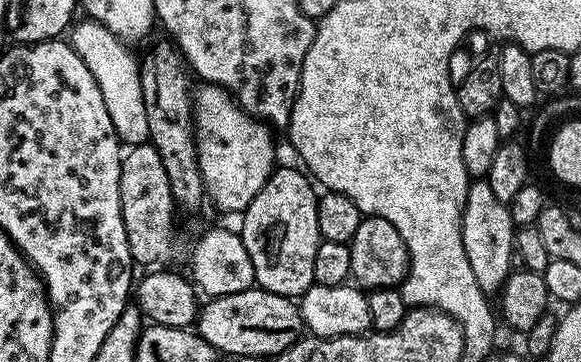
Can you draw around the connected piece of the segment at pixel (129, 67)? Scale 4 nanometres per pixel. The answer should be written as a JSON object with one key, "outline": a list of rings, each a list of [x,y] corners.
{"outline":[[[92,20],[84,21],[78,21],[72,27],[73,50],[83,60],[83,64],[87,64],[87,72],[95,76],[95,84],[99,84],[99,92],[103,92],[103,104],[107,104],[107,112],[111,116],[111,124],[115,124],[119,141],[129,148],[144,146],[149,142],[149,129],[147,108],[143,104],[143,84],[138,55],[133,55],[129,51],[132,49],[120,38],[116,38],[103,24]]]}

